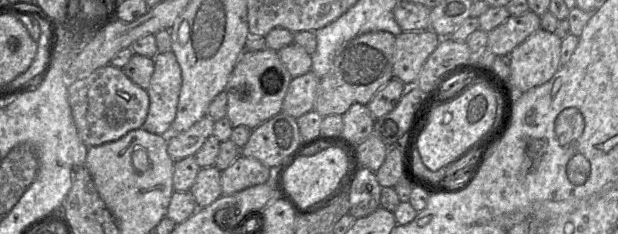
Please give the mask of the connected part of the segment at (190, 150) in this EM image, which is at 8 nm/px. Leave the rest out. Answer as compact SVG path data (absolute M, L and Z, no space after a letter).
M204 116L190 129L181 133L167 135L168 153L176 161L194 154L201 148L205 140L213 135L214 123L210 117Z

